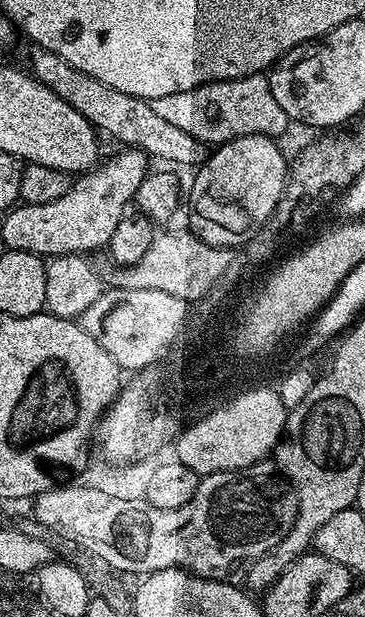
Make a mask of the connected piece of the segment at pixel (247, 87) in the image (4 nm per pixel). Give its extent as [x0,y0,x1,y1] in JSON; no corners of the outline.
[148,73,291,145]

